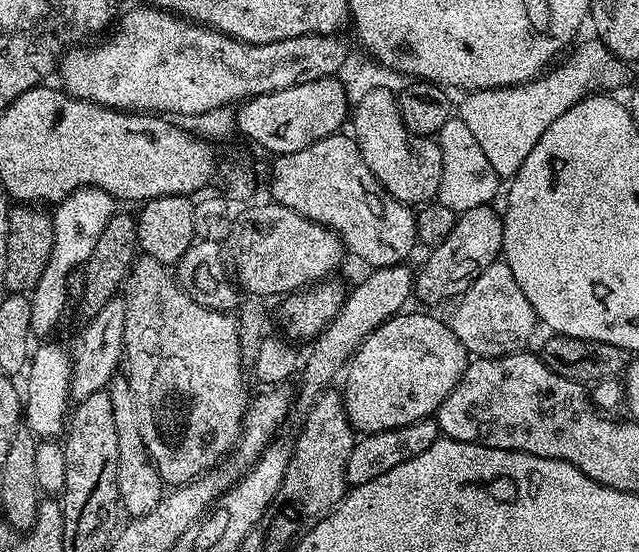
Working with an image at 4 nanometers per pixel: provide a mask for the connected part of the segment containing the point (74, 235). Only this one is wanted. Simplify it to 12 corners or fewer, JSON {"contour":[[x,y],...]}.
{"contour":[[83,186],[55,205],[48,268],[28,297],[46,340],[66,310],[70,273],[93,254],[116,200]]}

